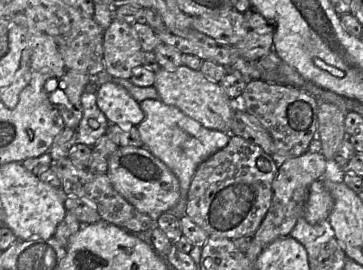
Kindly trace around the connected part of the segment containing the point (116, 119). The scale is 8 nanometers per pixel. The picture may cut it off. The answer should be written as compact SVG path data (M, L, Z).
M104 82L96 90L96 102L109 124L138 126L144 119L140 104L121 85Z

